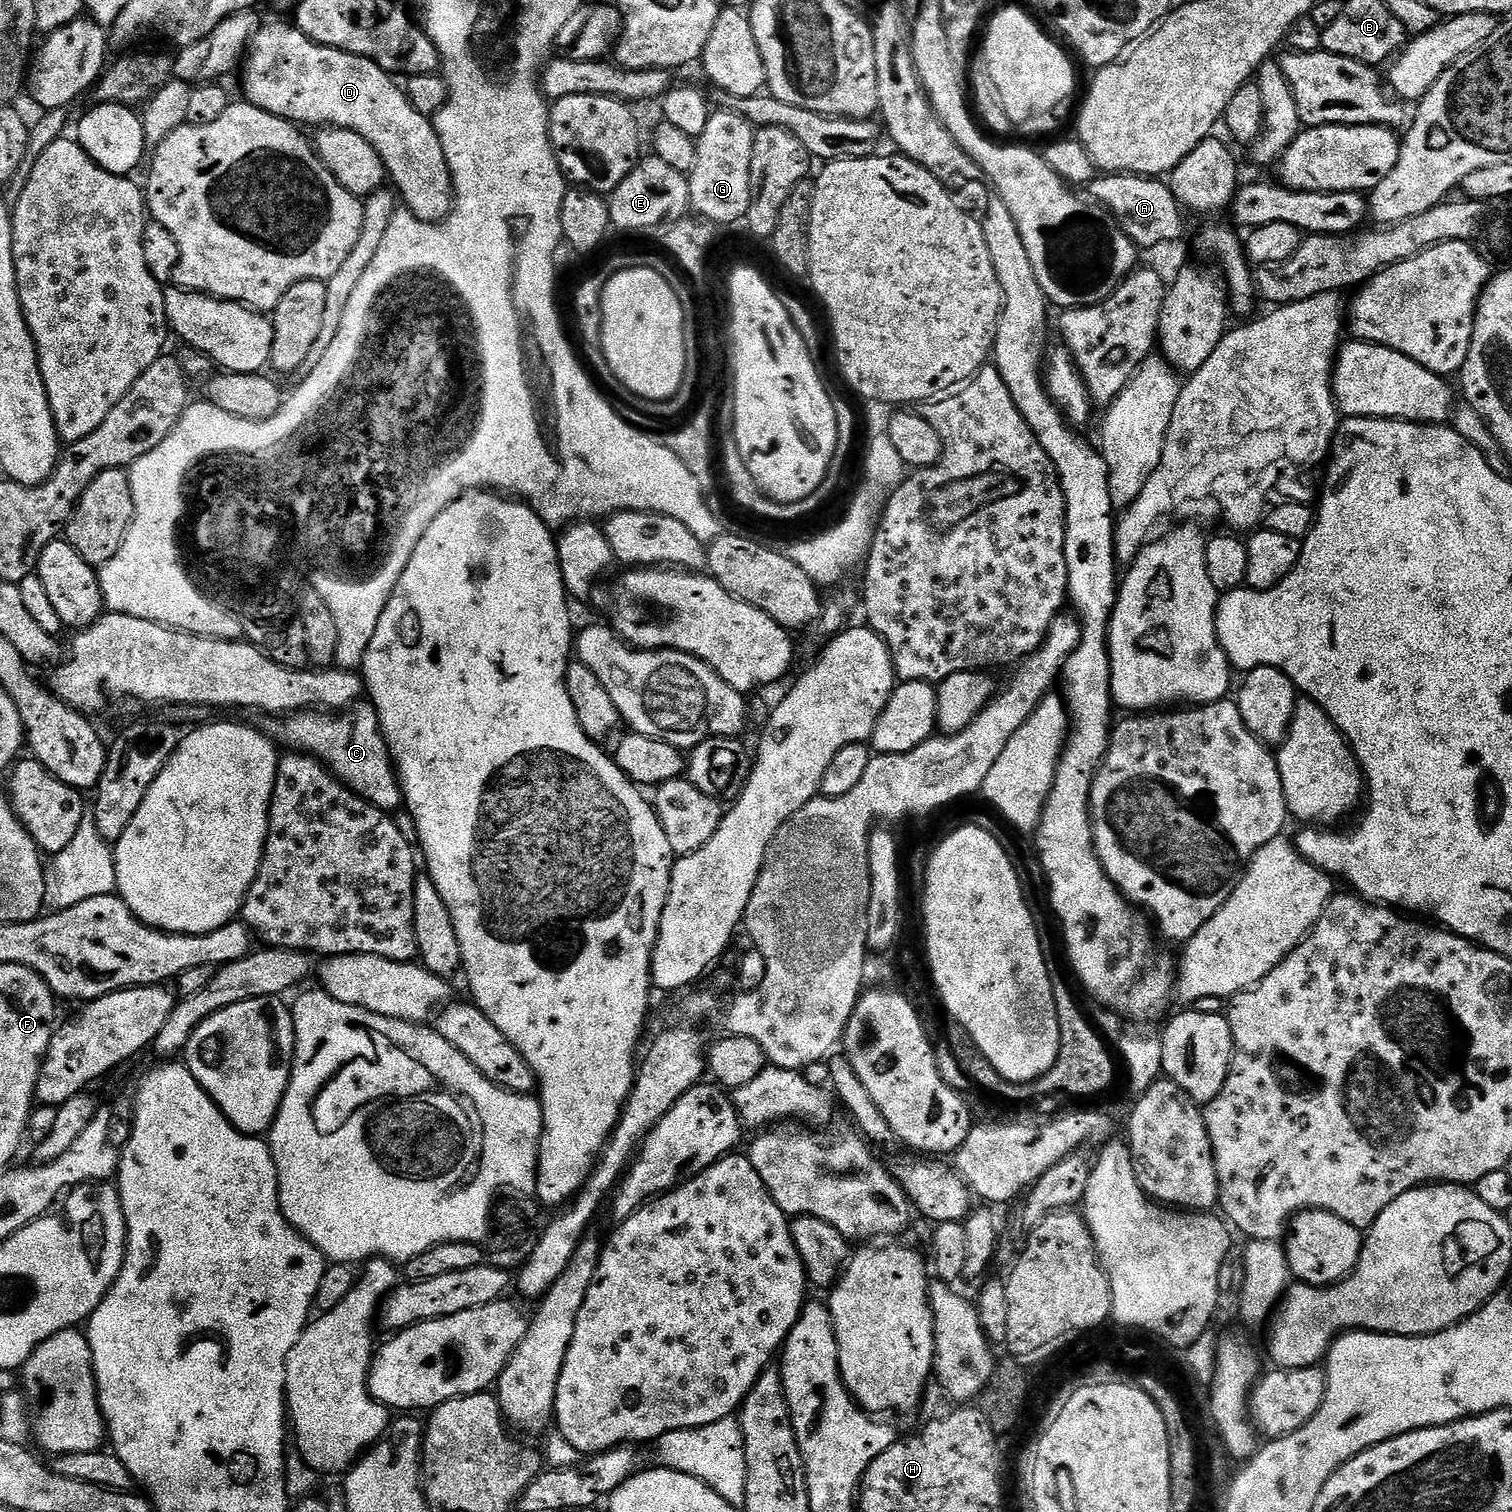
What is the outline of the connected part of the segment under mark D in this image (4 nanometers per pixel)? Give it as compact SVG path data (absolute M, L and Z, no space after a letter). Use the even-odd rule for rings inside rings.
M284 24L257 27L243 57L243 68L243 99L247 103L300 126L316 124L315 126L345 128L362 134L362 138L366 138L366 142L370 142L370 146L378 150L391 187L398 193L403 207L411 215L427 224L434 224L452 211L452 175L448 169L446 154L442 150L442 142L436 133L435 123L414 110L414 106L408 101L407 91L392 81L395 80L393 73L387 72L370 58L316 44L295 26L288 25L287 28Z

